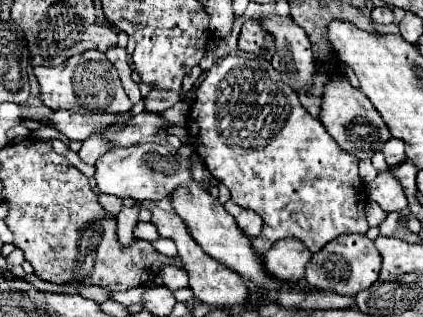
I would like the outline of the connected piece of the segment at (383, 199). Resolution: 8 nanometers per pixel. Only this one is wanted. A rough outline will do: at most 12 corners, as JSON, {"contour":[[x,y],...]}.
{"contour":[[381,172],[367,194],[385,212],[407,210],[407,196],[391,172]]}

